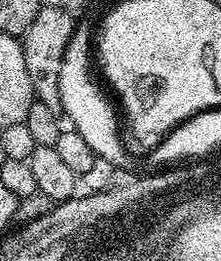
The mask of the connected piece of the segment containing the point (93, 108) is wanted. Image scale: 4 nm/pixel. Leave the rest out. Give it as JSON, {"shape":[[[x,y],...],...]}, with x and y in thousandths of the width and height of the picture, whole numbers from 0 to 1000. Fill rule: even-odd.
{"shape":[[[357,77],[339,92],[330,134],[308,157],[308,176],[290,195],[290,238],[271,257],[281,429],[294,452],[317,456],[321,471],[312,475],[362,510],[398,563],[425,579],[430,598],[480,609],[520,651],[602,655],[620,636],[615,617],[602,594],[552,559],[525,441],[475,364],[443,341],[416,303],[407,226],[416,241],[412,195],[421,172],[421,111],[412,119],[389,84]]]}

